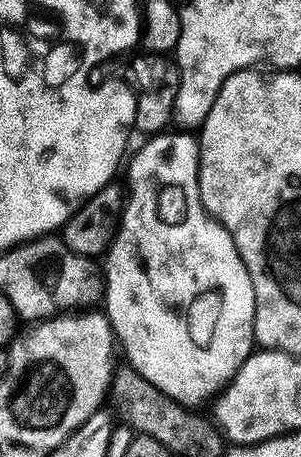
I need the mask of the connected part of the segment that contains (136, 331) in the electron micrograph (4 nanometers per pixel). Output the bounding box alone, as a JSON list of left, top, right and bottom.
[102,131,256,407]

